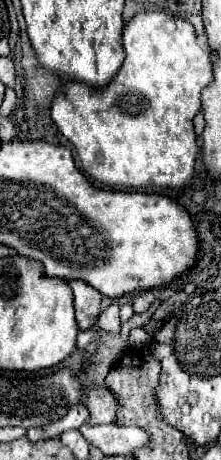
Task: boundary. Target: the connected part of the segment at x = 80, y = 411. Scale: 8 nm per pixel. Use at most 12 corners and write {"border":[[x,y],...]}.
{"border":[[81,403],[70,409],[47,435],[87,424],[88,408]]}

